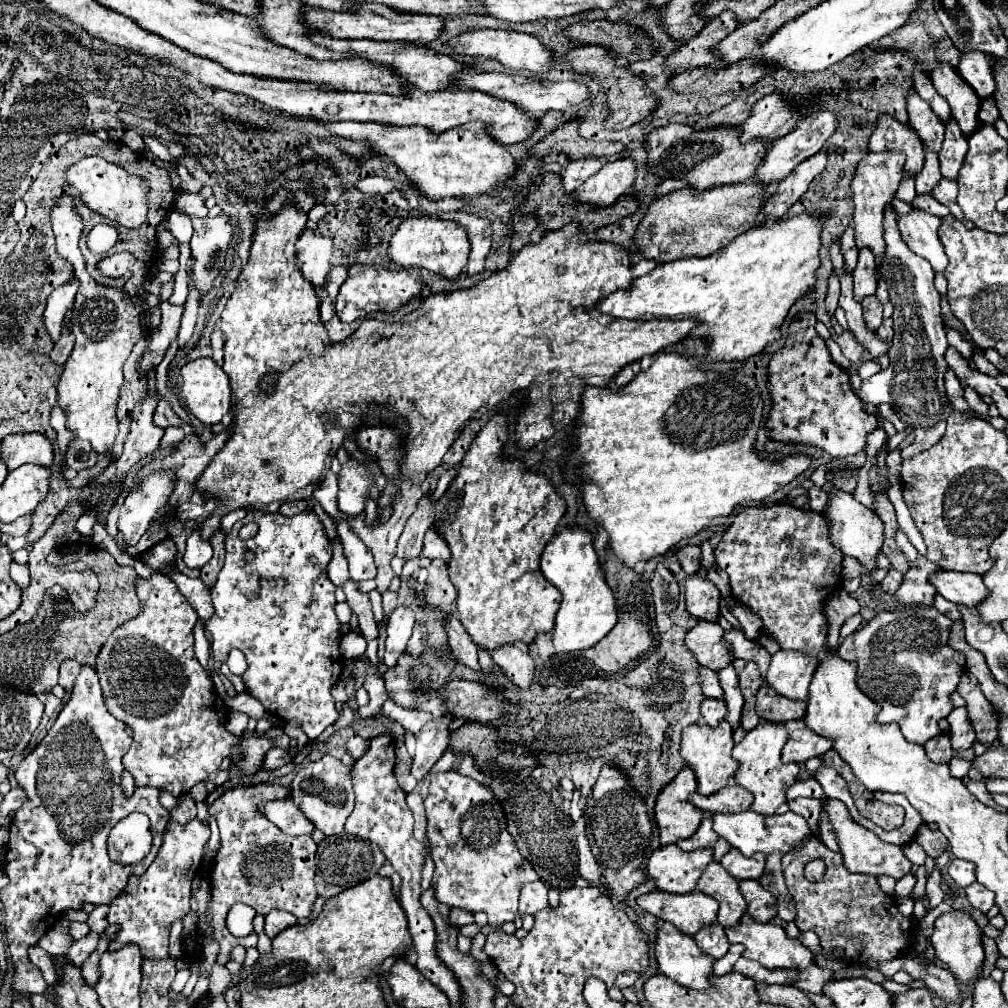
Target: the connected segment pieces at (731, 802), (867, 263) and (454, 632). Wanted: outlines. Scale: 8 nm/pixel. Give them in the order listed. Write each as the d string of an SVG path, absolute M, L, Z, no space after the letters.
M730 785L720 789L714 795L698 795L692 793L688 799L694 807L708 811L708 813L738 813L738 811L746 811L752 803L752 795L742 791L742 787L738 785Z
M862 247L858 253L858 265L852 271L854 277L854 297L862 301L866 295L874 295L876 291L876 261L868 247Z
M452 615L452 619L446 619L446 631L448 631L448 639L450 639L450 653L452 657L474 669L474 671L480 671L480 665L478 665L478 647L472 643L470 635L466 635L466 629L462 627L462 623L458 623L458 619Z

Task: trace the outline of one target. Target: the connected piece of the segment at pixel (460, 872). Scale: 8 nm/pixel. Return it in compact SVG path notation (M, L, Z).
M456 771L446 773L430 773L430 793L424 799L424 809L428 817L428 841L430 855L434 861L434 877L432 889L436 901L458 907L466 911L484 911L488 915L488 925L496 929L500 923L512 921L518 913L518 895L524 883L538 881L538 873L530 867L530 861L520 855L518 843L508 833L508 819L502 811L502 803L496 799L490 787L474 781L472 777L464 777Z

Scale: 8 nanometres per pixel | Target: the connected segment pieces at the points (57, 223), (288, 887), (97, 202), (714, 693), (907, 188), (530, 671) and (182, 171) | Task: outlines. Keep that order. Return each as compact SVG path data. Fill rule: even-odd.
M68 195L62 197L52 211L52 229L56 235L58 255L72 265L72 271L80 281L72 317L70 317L70 329L76 337L76 343L72 355L64 365L62 379L56 387L58 389L56 399L58 399L58 407L66 411L66 429L74 435L74 439L90 441L92 449L98 455L106 455L110 453L118 435L116 401L124 381L122 365L128 359L134 343L148 333L146 317L140 301L132 299L124 291L96 283L86 273L84 257L78 249L82 221L76 215L74 203Z
M252 785L234 787L220 795L210 807L210 815L220 827L220 851L216 855L216 865L212 871L212 901L210 901L210 923L214 927L214 939L220 943L218 963L228 963L230 951L237 945L256 947L258 936L251 933L247 937L234 937L226 929L226 913L234 903L246 903L260 915L268 915L272 909L286 909L298 919L308 917L312 903L316 899L314 871L316 871L316 841L312 835L286 835L276 825L272 825L264 815L258 815L256 803L262 799L284 799L288 791L280 785Z
M90 155L90 157L82 157L78 163L70 165L66 169L64 179L72 189L78 191L82 205L96 211L98 215L102 215L122 227L140 227L144 223L146 213L148 213L148 205L146 205L148 187L136 175L128 175L122 167L108 163L102 157Z
M698 667L698 675L700 675L702 693L706 697L712 697L712 699L722 699L722 687L720 687L714 671L710 671L706 667Z
M903 171L903 178L895 197L913 207L913 200L916 197L915 183L914 179L905 171Z
M516 645L500 647L498 651L492 651L492 659L498 667L502 667L510 683L514 683L520 689L530 687L536 673L536 665L534 665L534 659L526 651L522 651Z
M175 161L178 168L177 173L181 177L181 185L180 187L186 191L187 193L197 193L199 192L202 187L204 186L204 183L200 180L197 180L193 178L187 171L187 169L179 162Z

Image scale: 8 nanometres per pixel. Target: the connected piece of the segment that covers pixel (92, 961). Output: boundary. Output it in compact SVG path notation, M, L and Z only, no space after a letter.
M114 936L108 937L108 939L102 939L98 943L98 947L94 949L94 953L90 955L90 959L86 959L86 963L82 965L82 975L88 983L92 983L92 987L98 983L100 979L100 957L106 952L106 947L108 947L108 941L114 939Z

